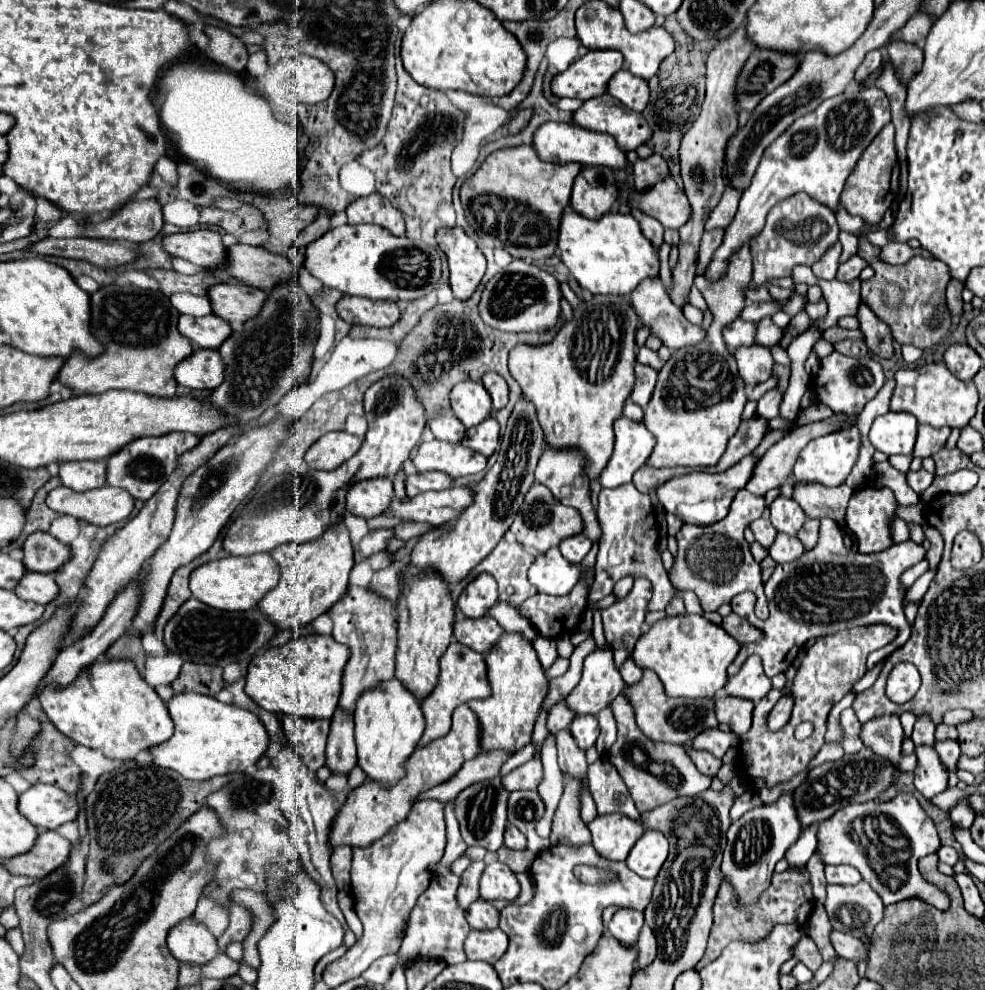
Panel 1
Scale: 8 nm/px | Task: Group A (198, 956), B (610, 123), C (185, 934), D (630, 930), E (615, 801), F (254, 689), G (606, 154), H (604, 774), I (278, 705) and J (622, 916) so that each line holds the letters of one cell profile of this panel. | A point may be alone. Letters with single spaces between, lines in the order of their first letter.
A C
B
D J
E H
F I
G

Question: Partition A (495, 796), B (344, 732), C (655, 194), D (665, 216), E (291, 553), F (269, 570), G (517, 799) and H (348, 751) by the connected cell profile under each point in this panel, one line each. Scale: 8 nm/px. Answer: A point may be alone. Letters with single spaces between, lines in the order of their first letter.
A
B H
C D
E
F
G

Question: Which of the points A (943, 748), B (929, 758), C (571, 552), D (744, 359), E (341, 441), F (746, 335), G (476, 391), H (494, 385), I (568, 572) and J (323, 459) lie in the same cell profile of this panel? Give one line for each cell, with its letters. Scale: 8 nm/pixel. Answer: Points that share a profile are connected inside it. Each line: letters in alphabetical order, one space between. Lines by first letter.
A
B
C
D
E J
F
G
H
I

